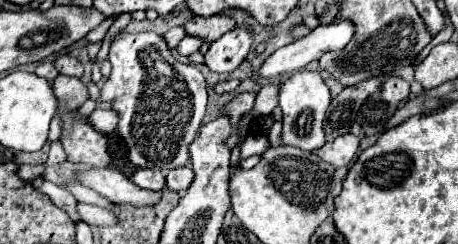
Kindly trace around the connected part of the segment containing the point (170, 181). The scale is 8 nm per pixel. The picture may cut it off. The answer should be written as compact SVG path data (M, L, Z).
M181 166L181 168L173 168L171 172L167 172L167 188L175 190L175 192L185 192L189 188L193 180L193 170L189 166Z

